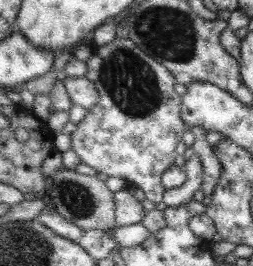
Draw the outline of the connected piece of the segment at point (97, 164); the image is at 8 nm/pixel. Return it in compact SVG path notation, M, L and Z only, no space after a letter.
M126 35L116 37L111 43L93 47L93 56L86 62L86 78L97 89L97 105L87 110L83 121L71 133L72 150L97 172L108 177L121 177L128 187L142 189L145 197L155 204L161 203L164 194L162 175L174 164L176 154L182 148L183 133L187 131L180 116L181 95L173 88L173 74L152 56L137 47Z

